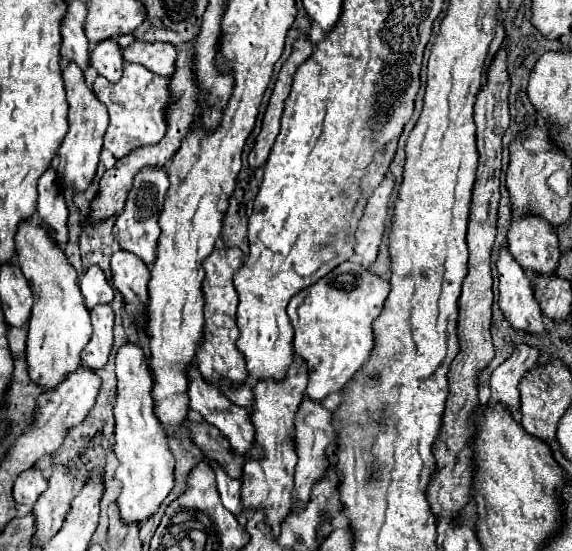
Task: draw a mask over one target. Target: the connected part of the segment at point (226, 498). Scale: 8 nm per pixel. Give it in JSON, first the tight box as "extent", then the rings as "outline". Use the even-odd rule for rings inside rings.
{"extent":[210,461,246,513],"outline":[[[210,461],[210,465],[216,473],[216,485],[218,485],[222,505],[232,513],[246,513],[246,509],[240,503],[240,479],[228,477],[224,469],[220,469],[220,465],[216,465],[214,461]]]}

